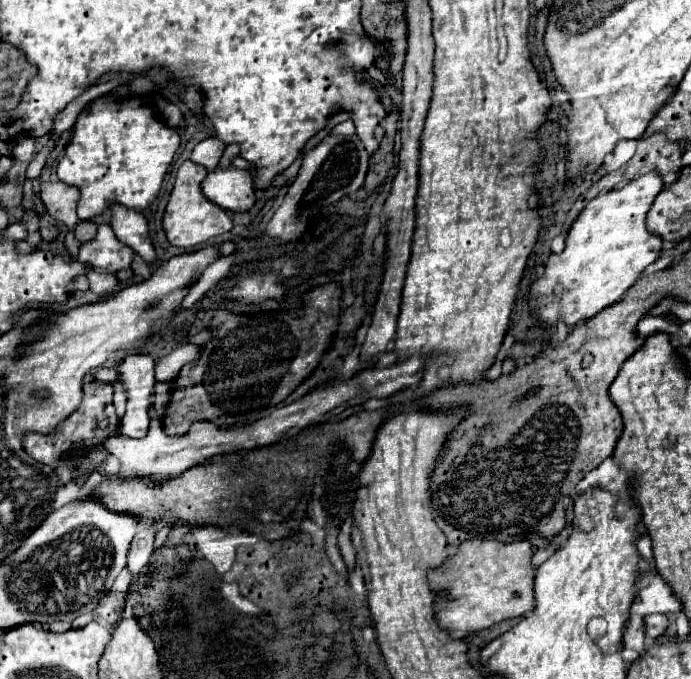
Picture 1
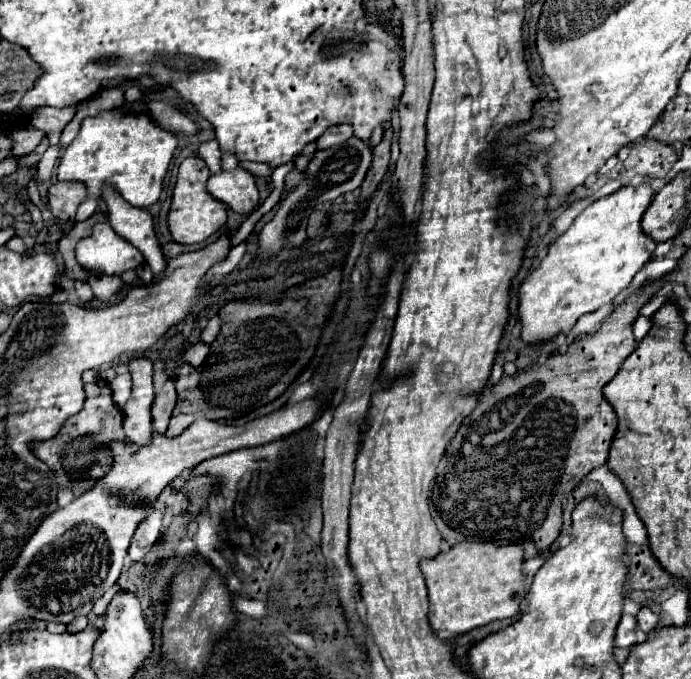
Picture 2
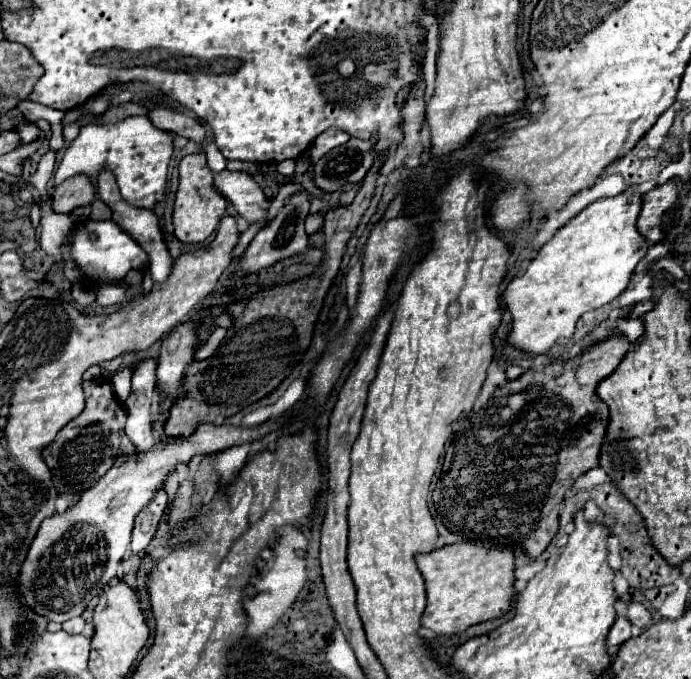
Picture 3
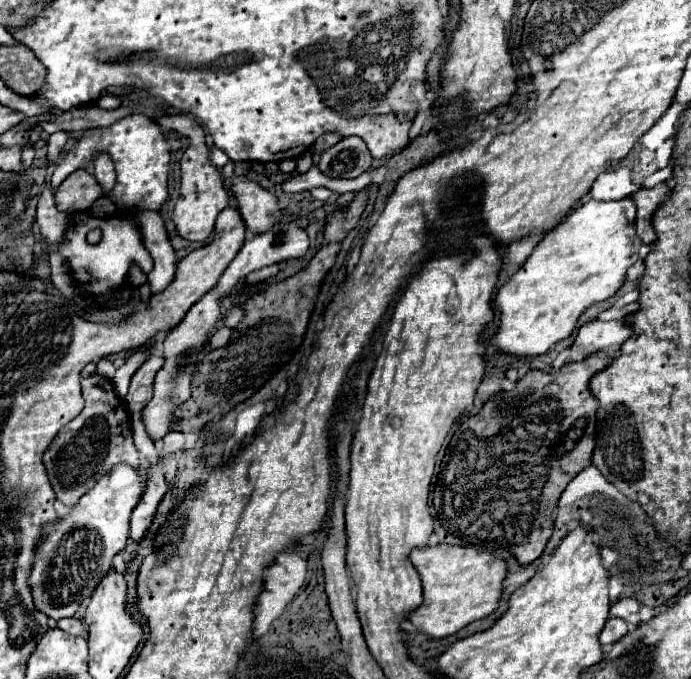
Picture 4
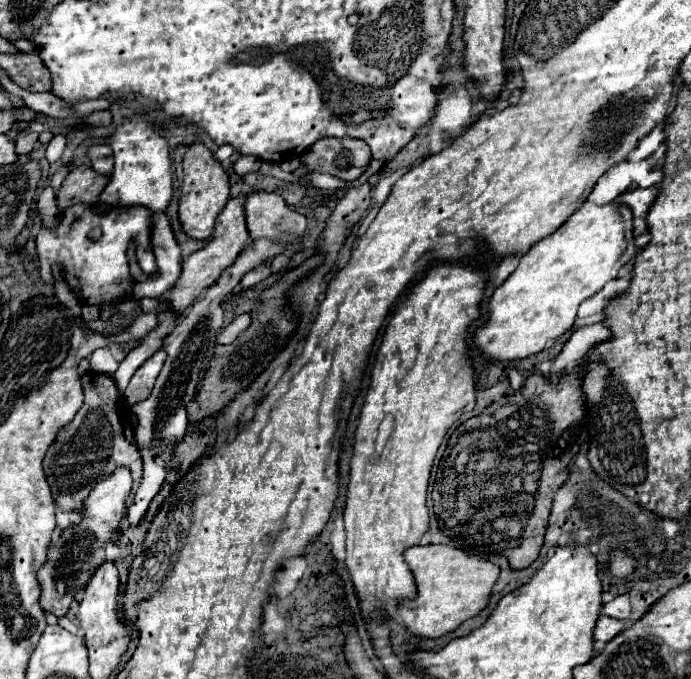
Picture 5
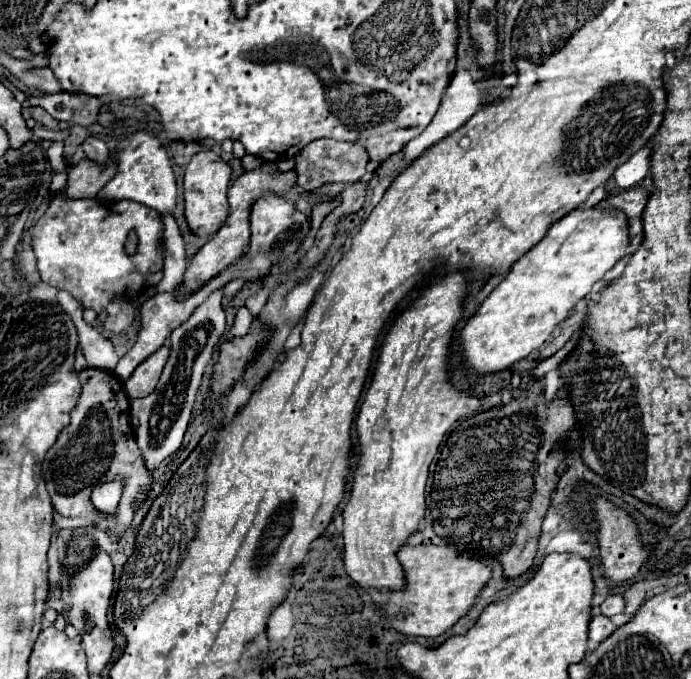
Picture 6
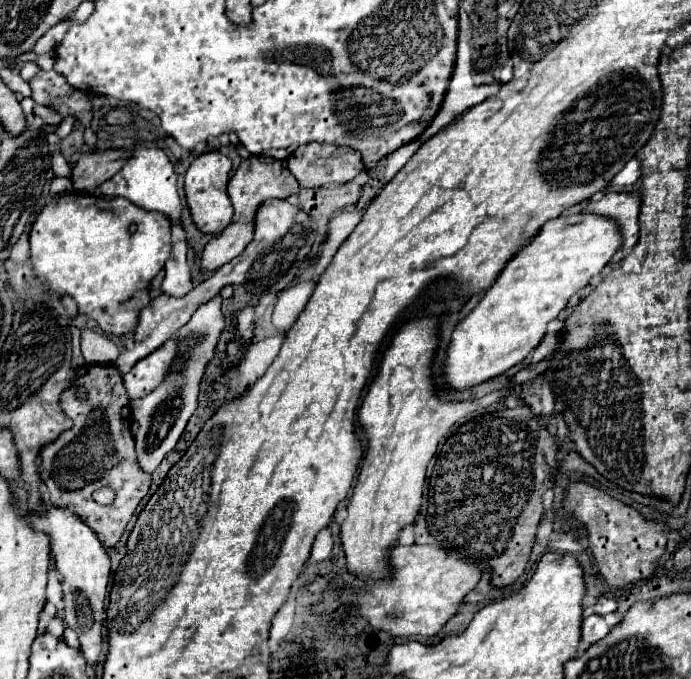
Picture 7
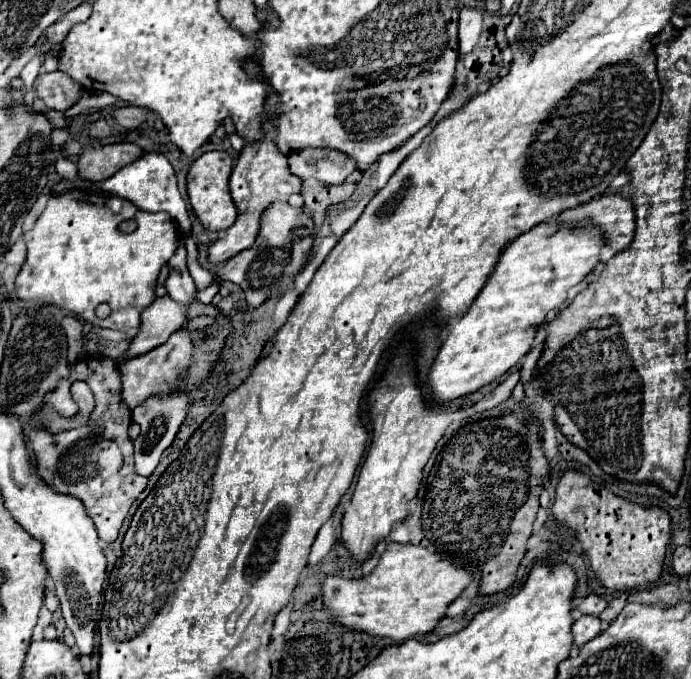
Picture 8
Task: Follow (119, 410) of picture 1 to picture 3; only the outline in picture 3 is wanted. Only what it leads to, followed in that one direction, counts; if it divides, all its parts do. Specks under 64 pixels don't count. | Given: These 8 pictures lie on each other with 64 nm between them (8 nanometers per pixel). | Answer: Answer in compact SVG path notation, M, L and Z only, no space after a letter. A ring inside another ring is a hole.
M124 368L124 370L118 370L112 378L112 386L114 386L114 394L120 402L124 402L128 398L128 392L130 392L130 376L132 376L132 368Z

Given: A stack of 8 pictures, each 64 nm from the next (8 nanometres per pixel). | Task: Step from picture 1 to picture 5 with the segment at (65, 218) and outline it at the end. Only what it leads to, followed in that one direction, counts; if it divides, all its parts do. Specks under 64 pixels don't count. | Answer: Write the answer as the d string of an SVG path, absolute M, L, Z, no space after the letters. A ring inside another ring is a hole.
M86 164L72 168L70 174L66 176L62 188L56 194L58 206L68 208L68 206L78 204L78 202L96 204L100 192L108 184L108 180L110 178L106 174L98 174L98 172L94 172L94 168L90 168Z

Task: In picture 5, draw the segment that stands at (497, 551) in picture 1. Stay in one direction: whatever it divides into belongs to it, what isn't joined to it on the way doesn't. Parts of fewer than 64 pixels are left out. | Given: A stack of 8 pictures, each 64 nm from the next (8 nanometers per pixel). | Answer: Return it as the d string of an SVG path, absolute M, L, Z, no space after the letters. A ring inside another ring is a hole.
M444 544L412 546L404 552L404 560L414 574L416 598L398 600L396 614L412 634L426 638L440 638L478 614L486 606L500 572L496 564Z

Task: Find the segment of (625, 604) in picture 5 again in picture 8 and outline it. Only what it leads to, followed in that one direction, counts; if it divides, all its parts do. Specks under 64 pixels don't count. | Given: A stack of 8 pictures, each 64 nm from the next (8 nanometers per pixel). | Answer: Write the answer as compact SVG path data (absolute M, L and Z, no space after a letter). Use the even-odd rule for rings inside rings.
M588 594L586 598L582 598L578 606L574 606L574 610L578 610L580 614L592 614L592 616L598 616L604 608L606 608L606 598L600 598L596 594Z

